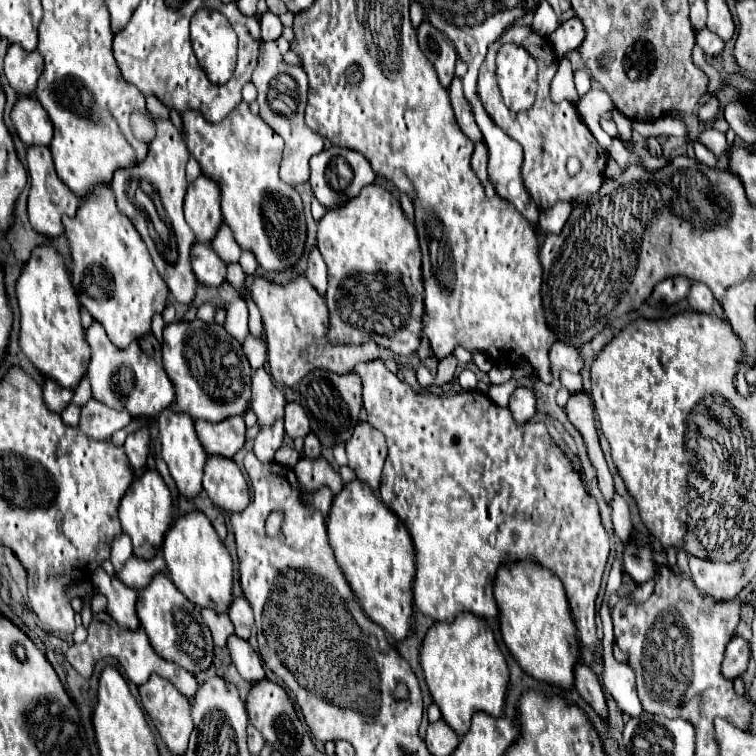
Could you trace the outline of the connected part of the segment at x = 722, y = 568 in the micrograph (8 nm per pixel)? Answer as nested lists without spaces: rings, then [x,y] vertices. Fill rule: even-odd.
[[[695,555],[687,557],[697,589],[713,599],[733,599],[753,577],[753,557],[747,561],[735,559],[731,563],[713,563]]]

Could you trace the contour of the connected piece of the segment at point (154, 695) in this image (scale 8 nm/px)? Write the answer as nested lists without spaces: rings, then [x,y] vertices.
[[[153,673],[149,677],[147,683],[143,683],[139,687],[139,695],[141,695],[141,703],[147,711],[147,715],[151,717],[153,725],[157,727],[161,739],[165,741],[165,745],[169,747],[171,753],[175,755],[185,755],[185,749],[187,749],[187,741],[189,741],[189,735],[191,735],[191,729],[193,729],[193,721],[191,721],[191,703],[185,695],[181,695],[173,685],[171,681],[159,677],[157,673]]]

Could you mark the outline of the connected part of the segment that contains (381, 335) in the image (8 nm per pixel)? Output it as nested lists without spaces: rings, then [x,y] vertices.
[[[367,185],[361,193],[349,199],[339,209],[327,211],[319,221],[317,247],[327,263],[329,289],[327,289],[327,307],[331,313],[329,341],[333,343],[365,343],[375,341],[379,347],[387,347],[395,355],[411,355],[419,349],[421,335],[421,317],[425,313],[423,305],[423,279],[421,279],[421,253],[419,241],[413,223],[405,217],[399,199],[381,187]]]

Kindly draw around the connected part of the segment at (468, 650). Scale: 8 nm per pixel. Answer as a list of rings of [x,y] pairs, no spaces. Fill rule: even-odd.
[[[461,613],[453,623],[435,623],[423,639],[421,667],[431,697],[441,709],[443,721],[457,735],[463,737],[469,731],[471,715],[475,711],[487,711],[493,717],[503,715],[509,667],[495,643],[493,631],[481,617]]]

